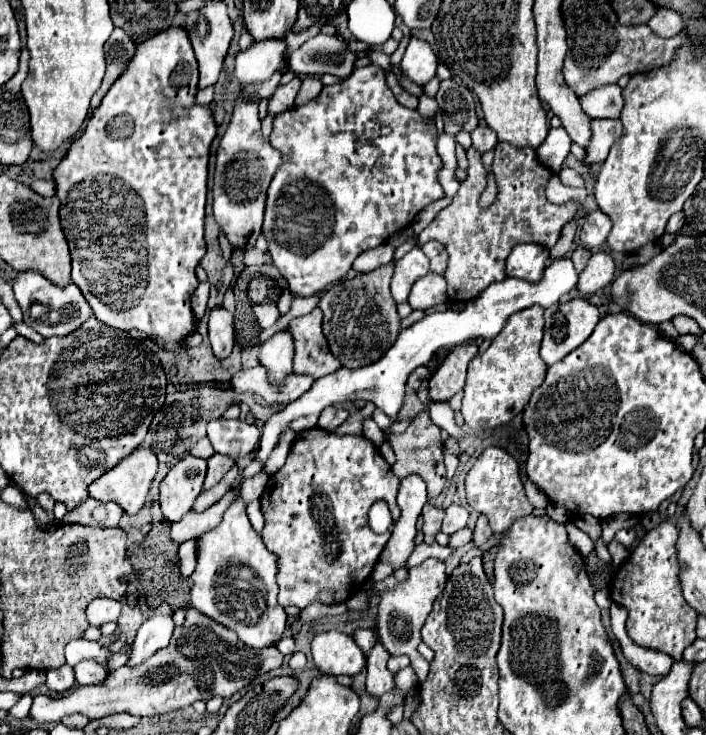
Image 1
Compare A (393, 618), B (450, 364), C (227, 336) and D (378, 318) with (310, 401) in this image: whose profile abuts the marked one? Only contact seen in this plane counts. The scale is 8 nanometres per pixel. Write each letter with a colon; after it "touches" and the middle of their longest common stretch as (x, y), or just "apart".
A: apart
B: touches (462, 343)
C: apart
D: touches (375, 360)

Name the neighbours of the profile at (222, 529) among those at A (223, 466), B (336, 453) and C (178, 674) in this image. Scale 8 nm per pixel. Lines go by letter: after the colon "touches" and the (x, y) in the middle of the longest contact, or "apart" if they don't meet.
A: apart
B: touches (276, 570)
C: touches (229, 628)

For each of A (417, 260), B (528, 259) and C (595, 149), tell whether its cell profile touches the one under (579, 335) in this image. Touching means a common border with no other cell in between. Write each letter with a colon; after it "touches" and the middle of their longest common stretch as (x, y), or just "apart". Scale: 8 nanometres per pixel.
A: apart
B: apart
C: apart

